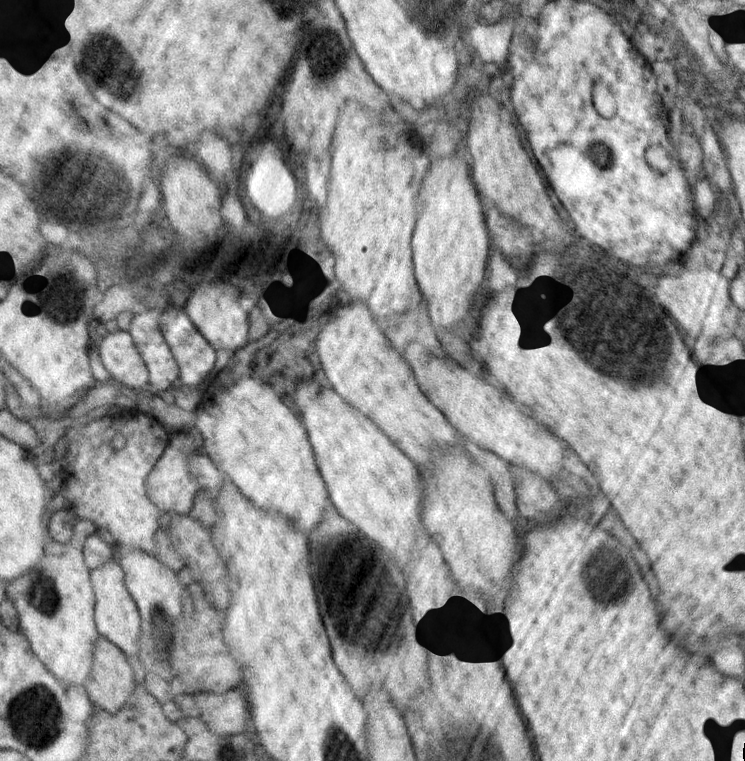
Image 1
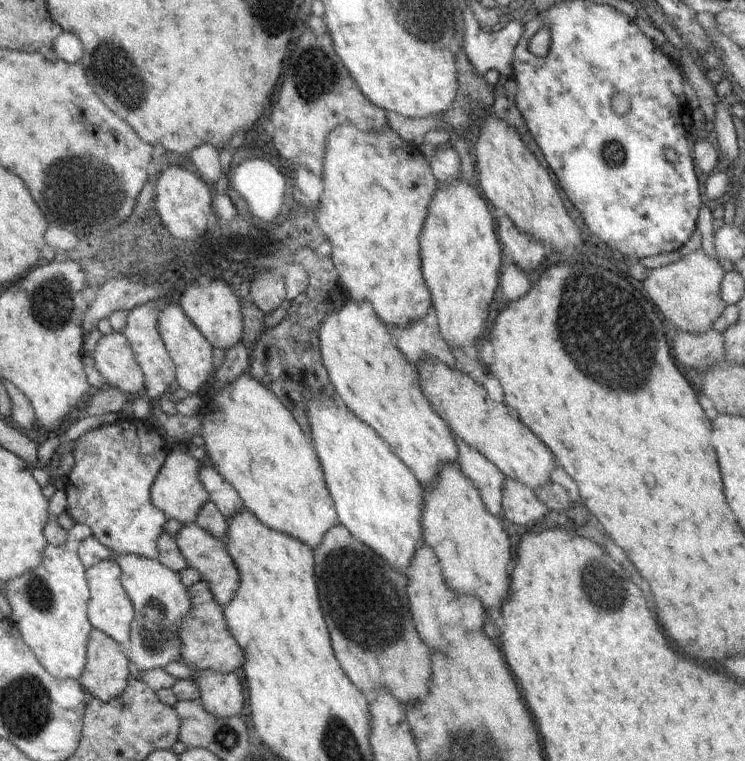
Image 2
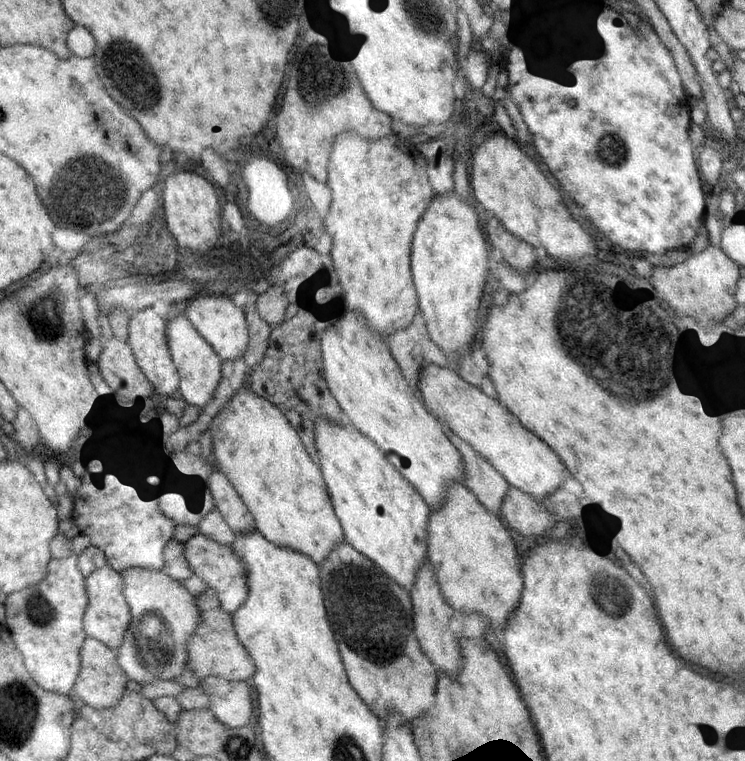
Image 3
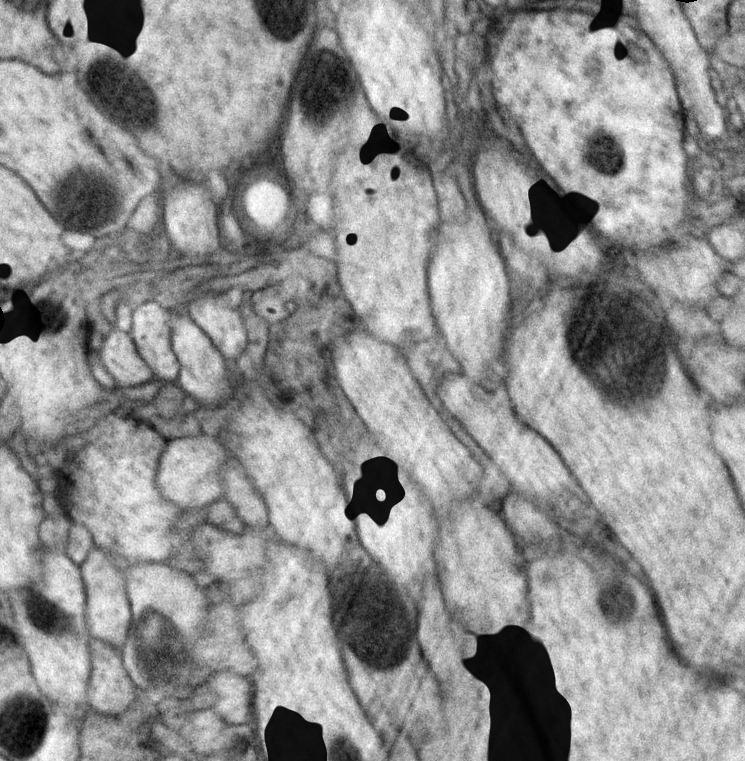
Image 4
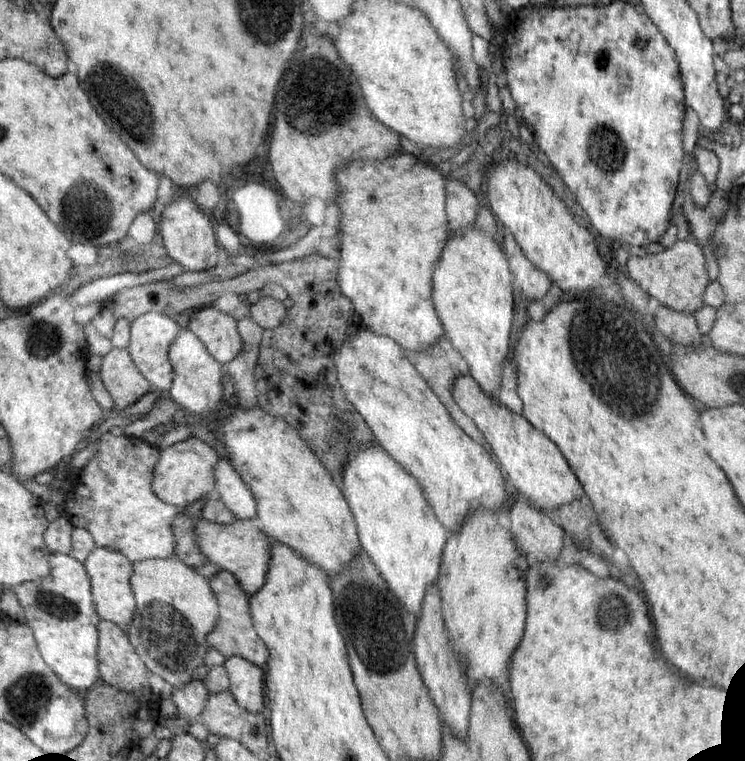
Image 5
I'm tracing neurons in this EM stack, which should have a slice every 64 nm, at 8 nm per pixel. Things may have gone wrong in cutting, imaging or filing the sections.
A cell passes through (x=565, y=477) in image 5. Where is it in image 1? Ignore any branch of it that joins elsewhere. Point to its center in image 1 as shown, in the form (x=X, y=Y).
(x=480, y=413)

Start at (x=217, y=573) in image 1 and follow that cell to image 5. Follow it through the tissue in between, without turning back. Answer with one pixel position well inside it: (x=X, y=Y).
(x=241, y=548)

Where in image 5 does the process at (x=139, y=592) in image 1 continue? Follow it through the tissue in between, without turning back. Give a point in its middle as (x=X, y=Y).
(x=179, y=604)

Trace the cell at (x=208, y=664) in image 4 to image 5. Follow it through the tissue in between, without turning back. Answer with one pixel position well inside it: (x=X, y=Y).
(x=240, y=639)

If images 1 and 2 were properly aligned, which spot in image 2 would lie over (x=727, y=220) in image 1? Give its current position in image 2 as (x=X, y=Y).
(x=734, y=213)

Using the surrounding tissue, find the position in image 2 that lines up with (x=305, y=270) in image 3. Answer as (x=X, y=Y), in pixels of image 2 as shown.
(x=301, y=267)

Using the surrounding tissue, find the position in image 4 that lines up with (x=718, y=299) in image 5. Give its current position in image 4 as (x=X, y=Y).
(x=727, y=288)

